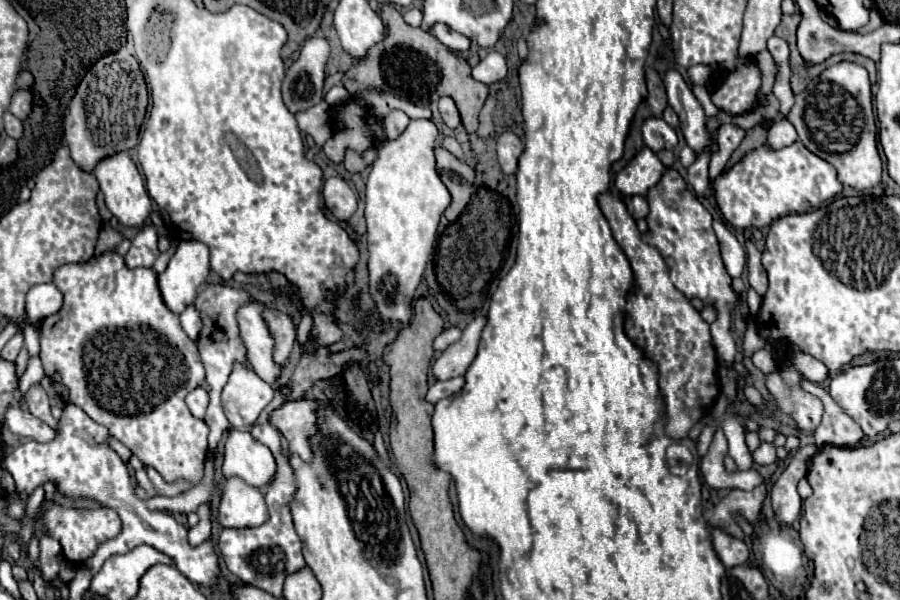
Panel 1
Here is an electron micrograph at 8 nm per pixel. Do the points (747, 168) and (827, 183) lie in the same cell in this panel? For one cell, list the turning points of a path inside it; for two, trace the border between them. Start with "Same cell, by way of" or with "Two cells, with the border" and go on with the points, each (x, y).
Same cell, by way of (755, 156), (782, 170), (794, 177), (828, 172)

